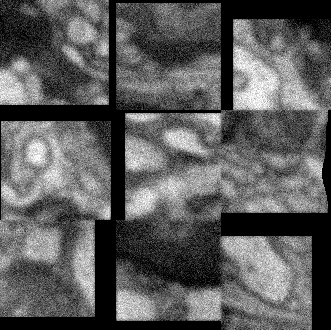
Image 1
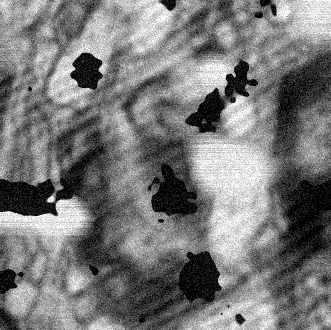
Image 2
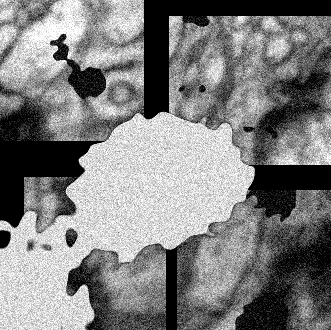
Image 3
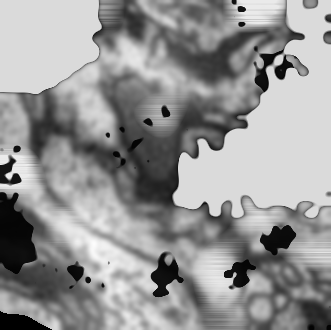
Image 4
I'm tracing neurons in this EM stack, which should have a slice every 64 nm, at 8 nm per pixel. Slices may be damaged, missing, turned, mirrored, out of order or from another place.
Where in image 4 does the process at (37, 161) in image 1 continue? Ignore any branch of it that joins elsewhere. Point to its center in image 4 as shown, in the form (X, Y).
(261, 309)

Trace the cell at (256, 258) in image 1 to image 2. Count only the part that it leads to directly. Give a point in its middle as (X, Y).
(137, 4)

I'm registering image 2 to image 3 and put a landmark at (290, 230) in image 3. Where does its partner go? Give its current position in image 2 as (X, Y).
(300, 171)

